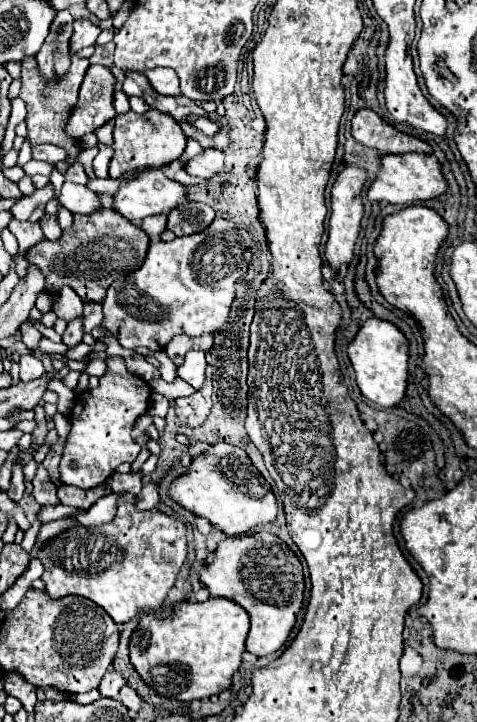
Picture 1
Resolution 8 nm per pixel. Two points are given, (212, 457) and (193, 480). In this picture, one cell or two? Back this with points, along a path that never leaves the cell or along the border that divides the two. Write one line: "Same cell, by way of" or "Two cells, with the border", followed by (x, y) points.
Same cell, by way of (197, 477)

